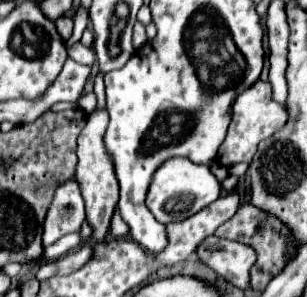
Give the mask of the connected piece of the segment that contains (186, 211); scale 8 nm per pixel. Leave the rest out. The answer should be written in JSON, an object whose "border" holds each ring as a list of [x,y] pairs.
{"border":[[[172,158],[164,162],[156,172],[156,178],[148,190],[146,202],[158,222],[170,224],[170,222],[180,222],[194,216],[196,212],[210,206],[218,198],[220,198],[220,182],[210,172],[210,166],[194,164],[188,158]]]}

